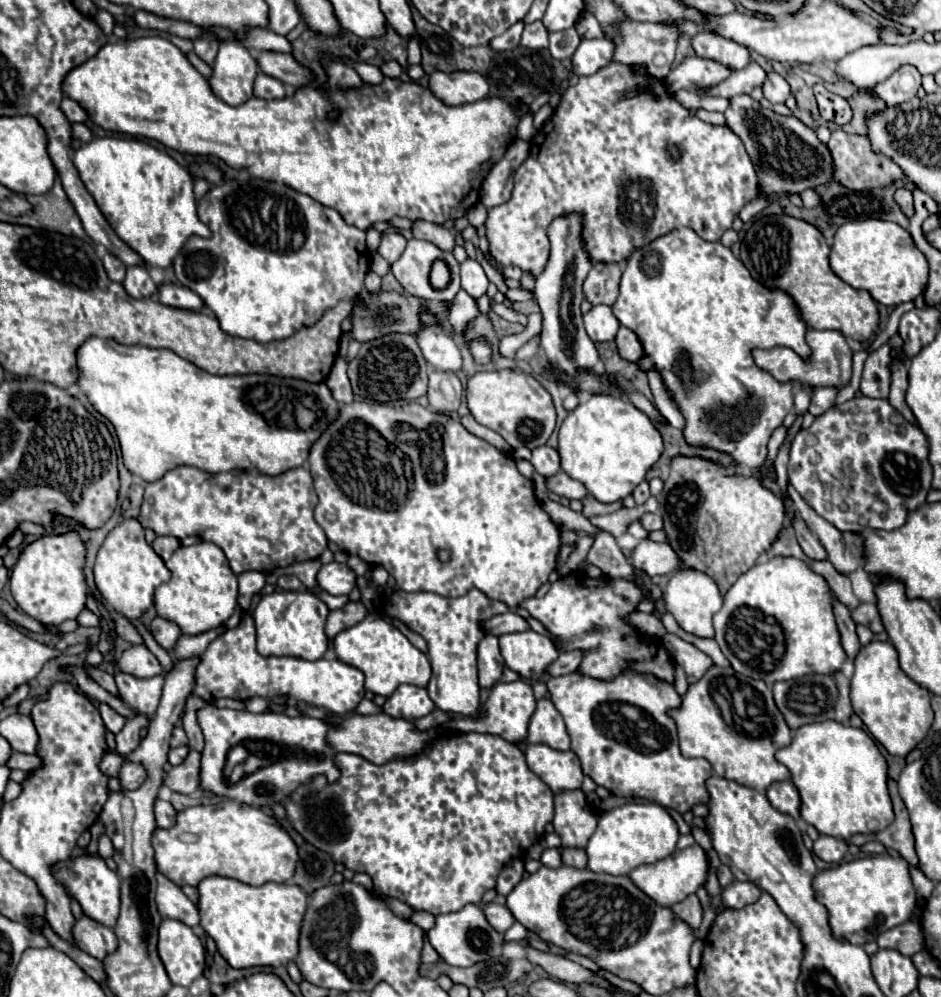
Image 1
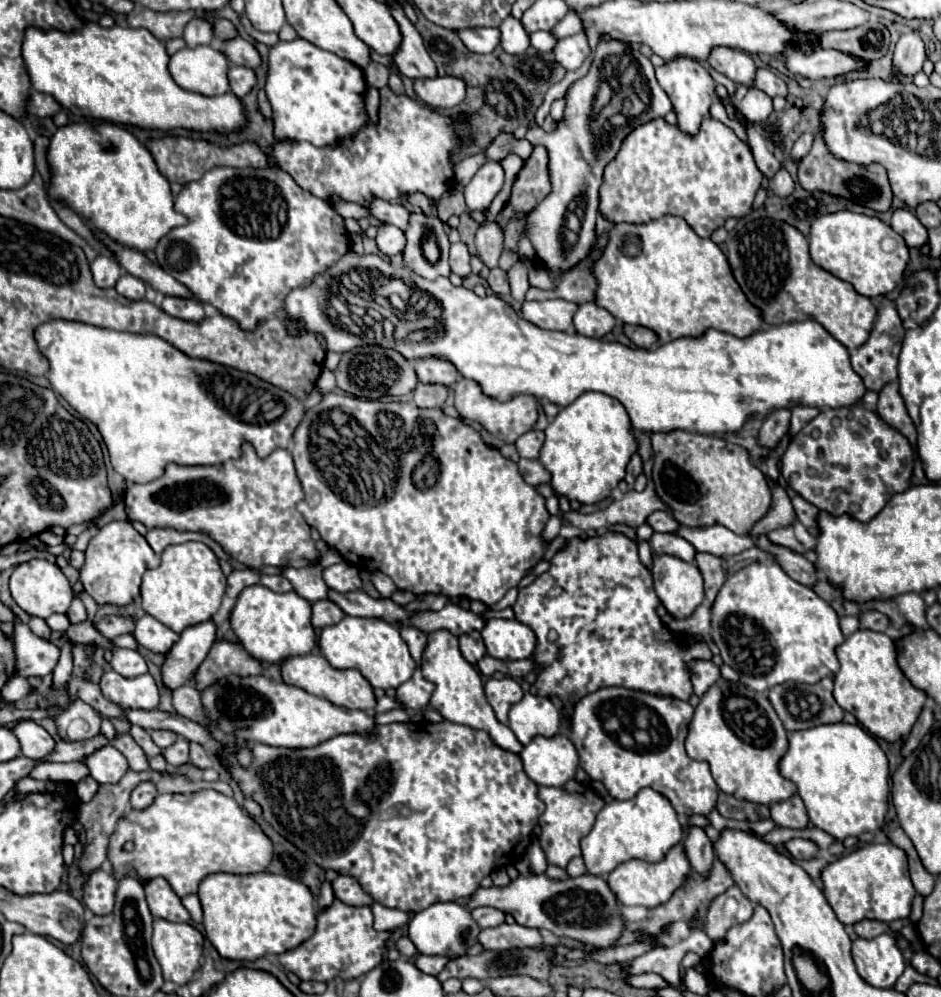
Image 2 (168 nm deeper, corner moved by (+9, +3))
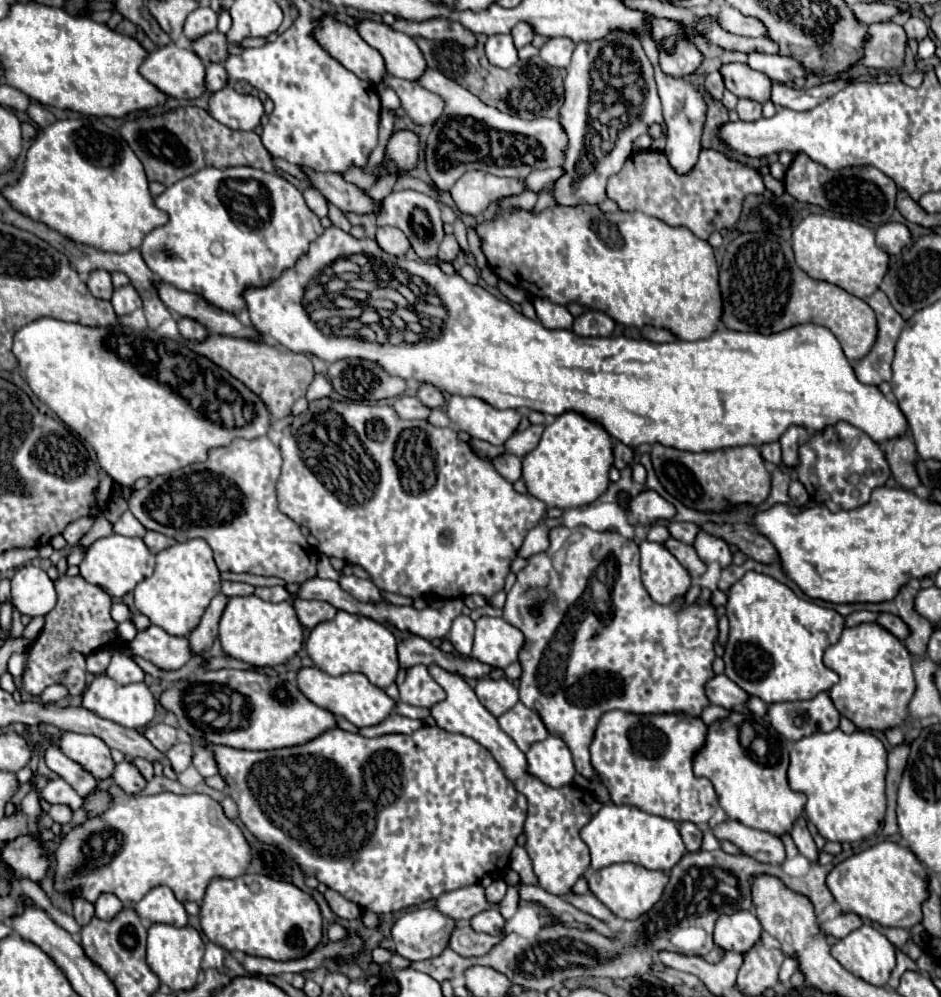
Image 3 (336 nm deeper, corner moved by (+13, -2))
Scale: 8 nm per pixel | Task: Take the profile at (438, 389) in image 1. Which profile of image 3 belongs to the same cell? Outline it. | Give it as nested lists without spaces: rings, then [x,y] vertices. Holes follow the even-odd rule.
[[[397,397],[393,409],[401,419],[427,419],[431,413],[431,409],[421,405],[417,397]]]

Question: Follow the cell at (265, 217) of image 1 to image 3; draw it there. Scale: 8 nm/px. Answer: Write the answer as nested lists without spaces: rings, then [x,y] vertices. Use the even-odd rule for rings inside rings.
[[[203,167],[153,197],[153,203],[169,215],[169,221],[153,229],[139,247],[147,267],[163,283],[197,293],[229,313],[243,309],[243,301],[239,301],[243,285],[267,285],[279,269],[295,265],[295,257],[307,253],[311,239],[317,235],[315,227],[319,227],[319,219],[305,205],[297,187],[281,175],[251,167]],[[249,179],[265,187],[269,195],[267,209],[249,207],[231,197],[231,181]]]

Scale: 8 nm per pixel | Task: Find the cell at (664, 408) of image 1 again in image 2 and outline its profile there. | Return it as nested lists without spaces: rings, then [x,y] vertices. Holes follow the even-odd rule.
[[[625,324],[623,326],[623,332],[625,332],[625,336],[637,346],[637,348],[647,348],[647,350],[651,350],[653,348],[653,344],[655,344],[655,340],[657,340],[657,336],[651,332],[651,330],[647,330],[647,328],[643,328],[643,326],[629,326],[629,324]]]

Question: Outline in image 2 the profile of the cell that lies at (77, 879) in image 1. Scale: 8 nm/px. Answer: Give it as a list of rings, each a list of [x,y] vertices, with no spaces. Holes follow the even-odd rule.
[[[107,868],[93,870],[83,880],[83,904],[93,914],[107,914],[115,902],[115,884],[113,872]]]

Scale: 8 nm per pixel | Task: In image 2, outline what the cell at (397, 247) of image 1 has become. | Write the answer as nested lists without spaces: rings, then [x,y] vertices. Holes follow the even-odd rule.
[[[381,224],[377,230],[377,238],[375,238],[379,250],[387,256],[397,256],[403,252],[403,244],[405,244],[405,234],[391,226],[391,224]]]

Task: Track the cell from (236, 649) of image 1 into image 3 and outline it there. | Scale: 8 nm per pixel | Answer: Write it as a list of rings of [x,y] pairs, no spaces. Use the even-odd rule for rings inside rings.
[[[303,667],[297,673],[297,685],[301,693],[311,699],[317,707],[333,713],[335,717],[345,717],[355,727],[369,727],[379,725],[387,719],[395,709],[395,699],[391,699],[383,689],[375,687],[363,673],[345,673],[339,677],[331,677],[317,667]]]

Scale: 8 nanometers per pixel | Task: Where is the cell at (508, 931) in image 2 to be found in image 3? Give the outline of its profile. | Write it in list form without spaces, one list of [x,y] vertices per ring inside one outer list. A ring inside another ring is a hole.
[[[461,927],[451,933],[449,947],[463,957],[479,957],[483,953],[489,953],[491,945],[495,945],[495,941],[499,941],[499,937],[503,937],[503,935],[491,937],[485,933],[477,933],[471,927]]]

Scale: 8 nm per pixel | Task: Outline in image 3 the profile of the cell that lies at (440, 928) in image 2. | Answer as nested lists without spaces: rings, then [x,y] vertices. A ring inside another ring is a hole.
[[[423,907],[403,913],[393,929],[395,951],[409,959],[421,961],[427,957],[439,955],[455,929],[455,921],[451,917],[443,917],[435,907]]]

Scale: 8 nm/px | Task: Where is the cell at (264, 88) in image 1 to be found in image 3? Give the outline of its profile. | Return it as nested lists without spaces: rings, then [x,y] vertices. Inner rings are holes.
[[[209,63],[205,65],[205,89],[209,93],[213,91],[219,91],[227,81],[227,73],[223,69],[221,63]]]

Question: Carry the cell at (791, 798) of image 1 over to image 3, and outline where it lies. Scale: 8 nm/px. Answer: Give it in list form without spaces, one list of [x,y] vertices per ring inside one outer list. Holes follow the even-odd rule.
[[[797,819],[795,827],[793,827],[793,831],[791,831],[791,837],[793,837],[799,853],[801,853],[803,857],[807,857],[809,861],[817,863],[817,859],[819,859],[819,849],[817,849],[817,845],[815,845],[809,829],[807,829],[807,823],[805,823],[803,819]]]

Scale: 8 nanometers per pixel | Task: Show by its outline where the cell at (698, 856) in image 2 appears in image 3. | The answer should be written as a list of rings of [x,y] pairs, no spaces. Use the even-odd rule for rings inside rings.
[[[679,823],[679,833],[683,837],[687,851],[695,851],[701,847],[701,831],[695,823]]]

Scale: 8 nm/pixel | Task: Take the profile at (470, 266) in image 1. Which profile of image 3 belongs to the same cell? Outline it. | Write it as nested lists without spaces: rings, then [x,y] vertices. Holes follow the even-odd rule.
[[[445,235],[445,239],[439,243],[437,257],[439,257],[441,261],[453,261],[457,253],[459,253],[459,243],[455,241],[453,235]]]

